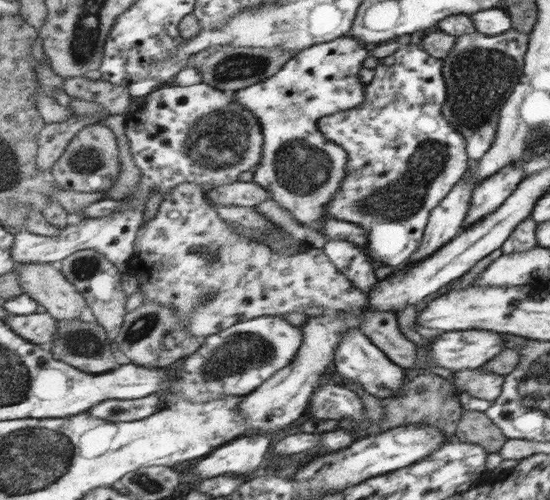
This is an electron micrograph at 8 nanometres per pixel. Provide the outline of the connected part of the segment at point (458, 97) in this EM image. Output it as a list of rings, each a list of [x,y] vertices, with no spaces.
[[[514,28],[495,36],[476,31],[456,37],[452,51],[448,53],[446,58],[442,59],[444,60],[442,75],[444,81],[447,82],[448,96],[441,112],[444,114],[444,118],[450,121],[450,124],[466,138],[470,161],[478,161],[481,157],[484,157],[494,144],[499,127],[498,121],[501,117],[501,105],[509,100],[513,89],[521,81],[522,69],[525,69],[527,46],[528,34],[518,32]]]

